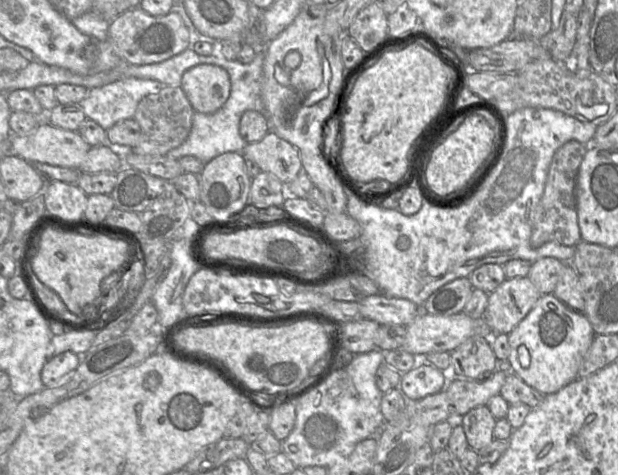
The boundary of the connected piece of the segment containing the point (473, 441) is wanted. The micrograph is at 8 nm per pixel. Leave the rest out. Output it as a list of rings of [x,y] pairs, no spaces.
[[[481,405],[469,410],[455,422],[462,425],[469,448],[479,451],[494,440],[496,420],[487,405]]]

